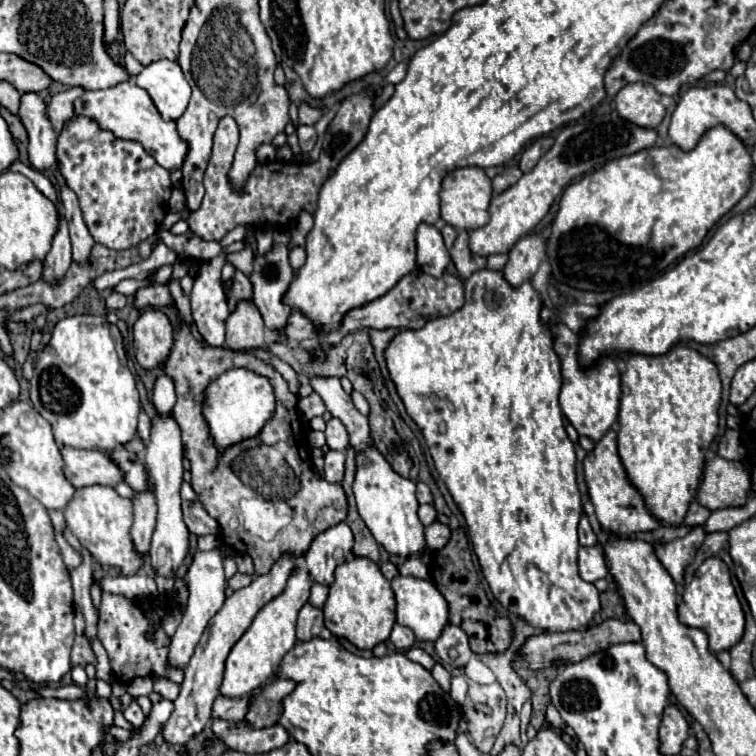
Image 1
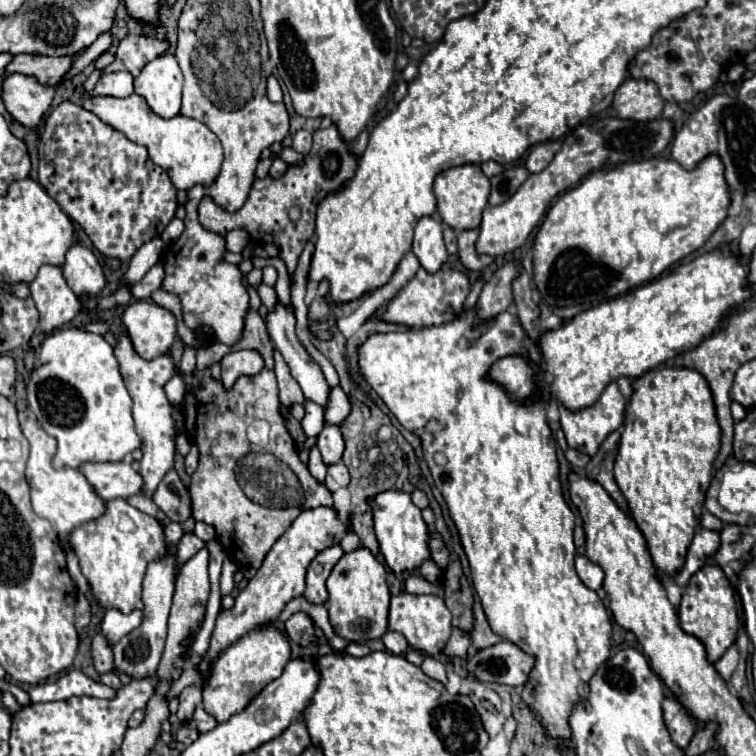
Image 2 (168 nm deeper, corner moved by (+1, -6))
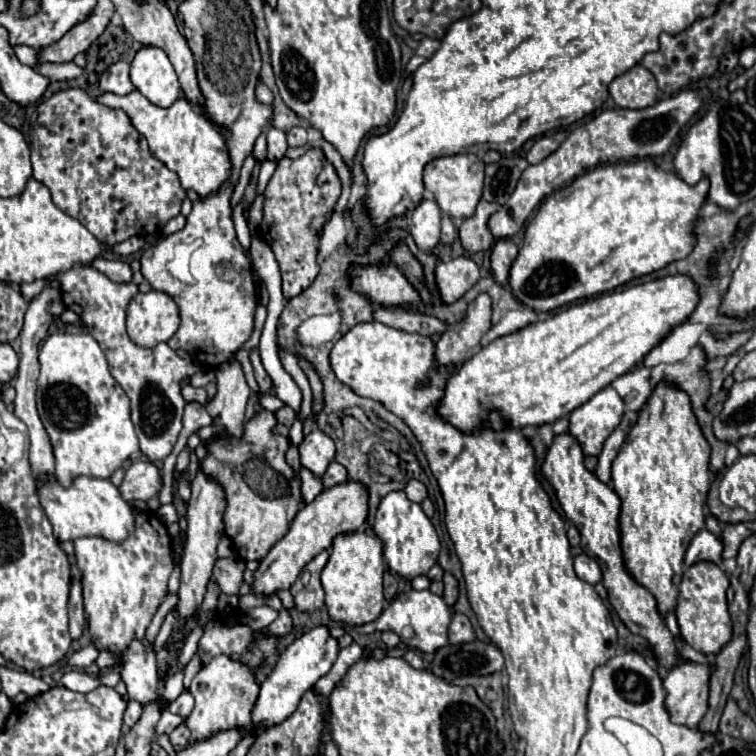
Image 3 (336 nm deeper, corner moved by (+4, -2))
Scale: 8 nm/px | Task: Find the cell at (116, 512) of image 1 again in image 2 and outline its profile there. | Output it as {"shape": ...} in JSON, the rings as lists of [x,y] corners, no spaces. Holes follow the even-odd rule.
{"shape":[[[113,498],[105,502],[105,512],[97,520],[77,526],[69,542],[101,606],[119,608],[125,614],[143,608],[141,582],[145,568],[151,560],[165,554],[163,526],[153,516],[129,506],[123,498]]]}

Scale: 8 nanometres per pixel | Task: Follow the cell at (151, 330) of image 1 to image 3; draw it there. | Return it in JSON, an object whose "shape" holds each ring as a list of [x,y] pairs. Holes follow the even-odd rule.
{"shape":[[[150,290],[148,294],[136,294],[126,312],[126,324],[130,322],[130,338],[144,348],[152,348],[160,342],[168,342],[180,326],[178,306],[172,296]]]}

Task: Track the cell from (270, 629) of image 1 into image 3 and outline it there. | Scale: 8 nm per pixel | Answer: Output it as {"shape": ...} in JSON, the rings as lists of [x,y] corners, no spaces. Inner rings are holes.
{"shape":[[[216,656],[206,664],[192,680],[190,694],[196,700],[196,706],[192,714],[186,720],[186,726],[190,728],[190,742],[196,744],[204,738],[210,738],[212,734],[220,730],[230,730],[238,728],[240,732],[246,732],[252,726],[252,706],[256,704],[258,698],[258,684],[254,682],[254,676],[248,666],[230,660],[226,656]]]}

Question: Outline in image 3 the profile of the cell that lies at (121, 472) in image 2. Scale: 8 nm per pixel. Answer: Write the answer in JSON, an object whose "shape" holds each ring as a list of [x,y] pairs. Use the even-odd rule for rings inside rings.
{"shape":[[[134,460],[132,466],[126,470],[124,482],[120,486],[120,494],[126,500],[144,500],[158,496],[162,488],[160,470],[150,460]]]}

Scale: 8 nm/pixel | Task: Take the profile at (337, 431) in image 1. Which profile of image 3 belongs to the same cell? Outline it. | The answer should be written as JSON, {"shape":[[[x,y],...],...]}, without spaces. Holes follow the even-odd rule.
{"shape":[[[314,430],[304,436],[302,444],[298,446],[298,452],[300,464],[320,478],[326,472],[328,464],[334,460],[336,448],[330,436],[326,436],[322,430]]]}

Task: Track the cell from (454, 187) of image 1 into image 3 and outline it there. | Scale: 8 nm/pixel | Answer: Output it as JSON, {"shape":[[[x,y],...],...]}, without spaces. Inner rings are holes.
{"shape":[[[454,154],[454,156],[442,156],[434,158],[424,168],[424,186],[428,192],[432,192],[438,206],[448,212],[452,218],[470,218],[476,210],[476,204],[482,196],[482,184],[484,184],[484,160],[476,154]]]}

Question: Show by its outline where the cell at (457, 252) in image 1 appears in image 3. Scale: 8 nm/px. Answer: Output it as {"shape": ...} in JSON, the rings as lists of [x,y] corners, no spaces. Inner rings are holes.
{"shape":[[[480,202],[476,206],[476,212],[472,214],[472,218],[462,220],[458,226],[458,234],[462,240],[462,246],[468,252],[480,252],[480,250],[490,250],[490,246],[494,244],[494,236],[488,230],[488,218],[500,210],[500,206],[496,206],[494,202]]]}

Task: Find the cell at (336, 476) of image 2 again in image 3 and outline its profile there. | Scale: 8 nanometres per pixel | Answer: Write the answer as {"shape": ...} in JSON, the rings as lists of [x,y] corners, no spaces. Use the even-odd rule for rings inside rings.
{"shape":[[[332,462],[332,464],[328,466],[328,470],[324,472],[324,476],[322,476],[322,484],[324,484],[324,488],[342,484],[342,482],[346,482],[346,480],[348,480],[348,472],[346,472],[344,466],[338,464],[338,462]]]}

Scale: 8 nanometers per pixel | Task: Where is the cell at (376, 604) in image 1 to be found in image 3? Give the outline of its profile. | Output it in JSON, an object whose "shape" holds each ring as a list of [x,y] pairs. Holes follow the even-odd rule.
{"shape":[[[346,532],[338,534],[332,542],[332,554],[322,570],[322,586],[326,592],[326,608],[332,620],[358,626],[374,622],[384,610],[382,594],[384,574],[384,544],[376,534],[368,532]]]}

